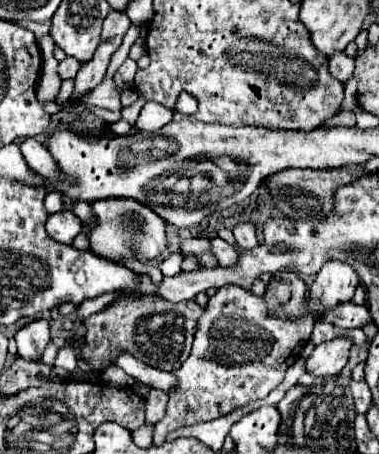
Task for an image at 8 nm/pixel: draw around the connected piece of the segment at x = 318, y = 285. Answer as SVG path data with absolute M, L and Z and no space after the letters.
M326 262L310 286L308 298L312 298L312 314L322 314L324 310L332 310L332 306L350 302L356 286L358 276L350 264Z

